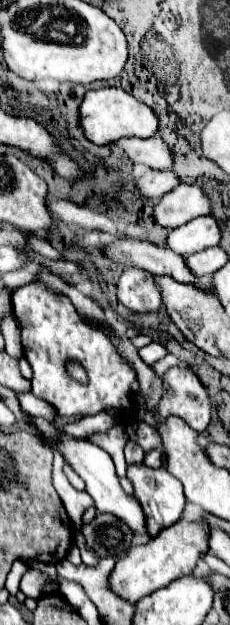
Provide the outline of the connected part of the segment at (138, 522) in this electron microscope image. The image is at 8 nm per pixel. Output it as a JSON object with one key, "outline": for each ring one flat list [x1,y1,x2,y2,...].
{"outline":[[28,422,30,428,34,428,38,432,38,436,42,438,44,446,48,448,56,448,62,456,64,456,64,462,84,480,86,484,86,492,94,498,94,504,96,504,96,510,98,512,108,512,108,514,114,514,116,518,120,518,134,534,148,534,146,532,146,516,140,508,140,502,126,494,120,486,120,480,116,476,116,470,114,470,114,462,110,458,110,454,106,450,102,450,100,446,96,446,94,442,90,440,82,440,82,438,74,438,70,434,66,434,62,428,56,428,58,430,58,440,54,440,50,434,44,434,42,430,36,428,34,422]]}

